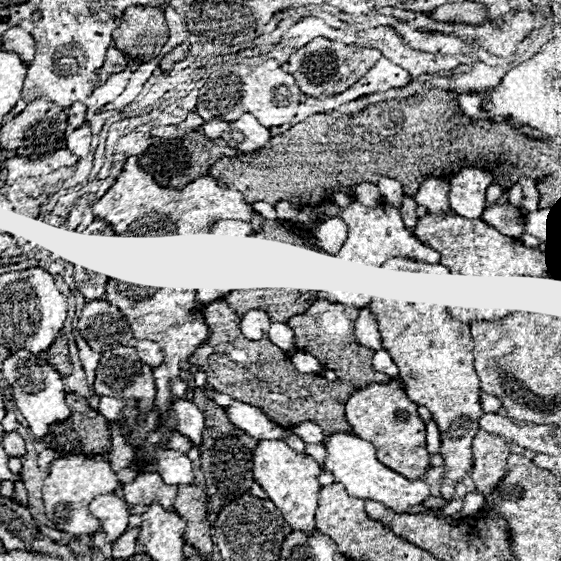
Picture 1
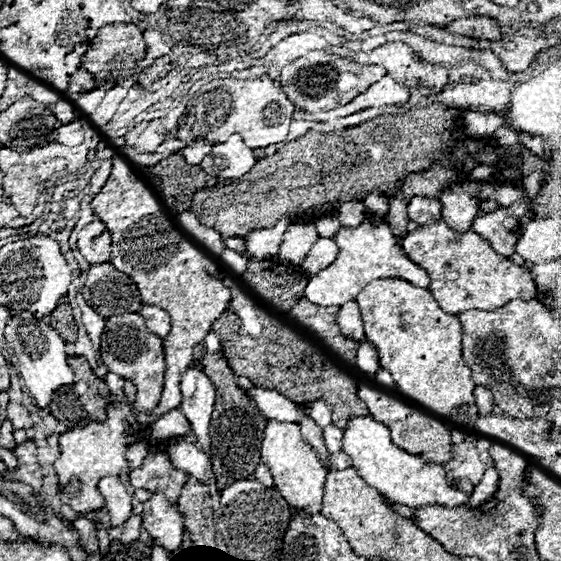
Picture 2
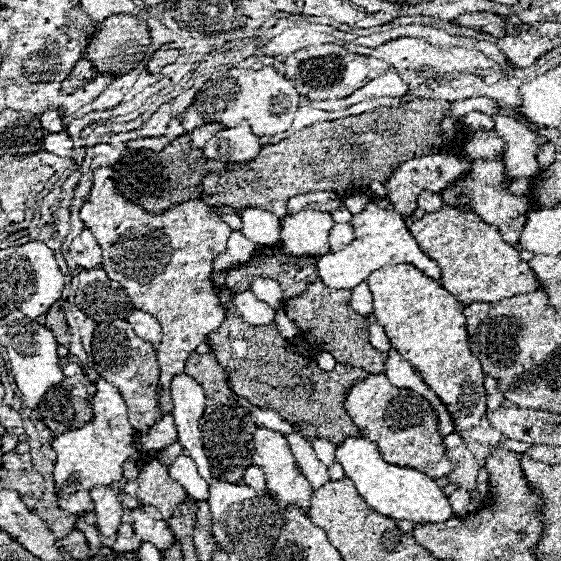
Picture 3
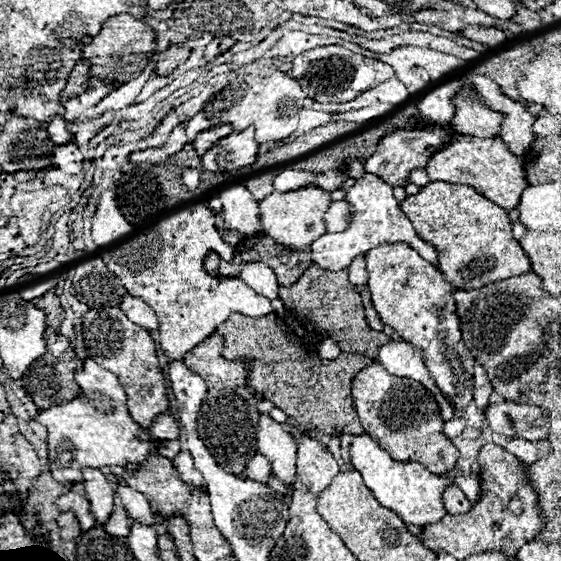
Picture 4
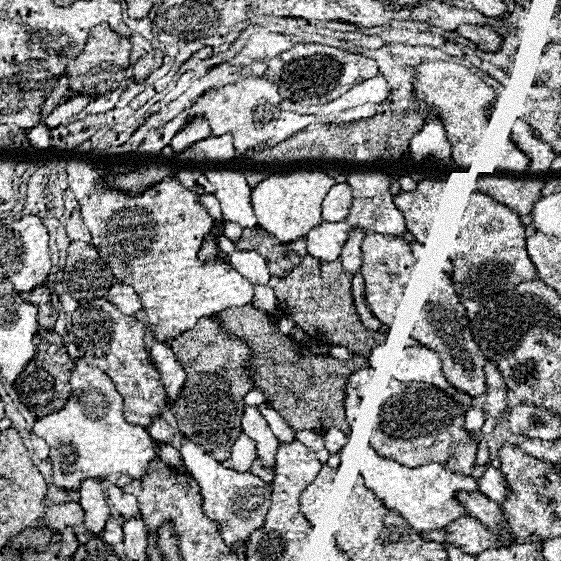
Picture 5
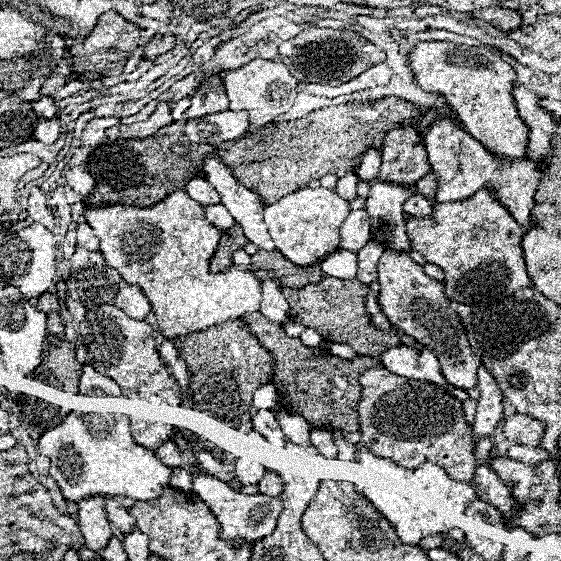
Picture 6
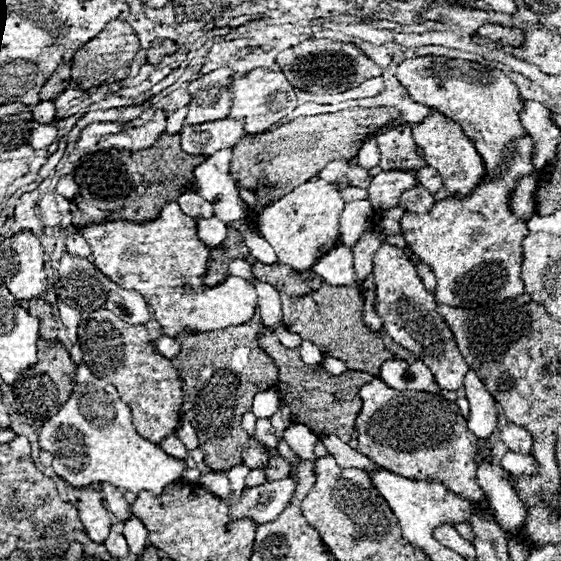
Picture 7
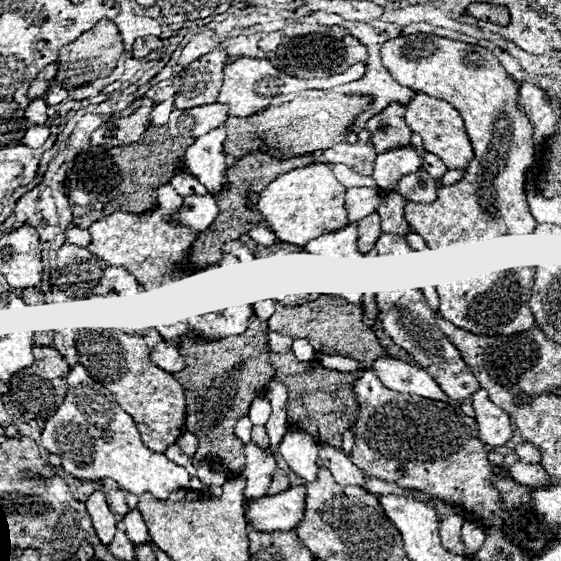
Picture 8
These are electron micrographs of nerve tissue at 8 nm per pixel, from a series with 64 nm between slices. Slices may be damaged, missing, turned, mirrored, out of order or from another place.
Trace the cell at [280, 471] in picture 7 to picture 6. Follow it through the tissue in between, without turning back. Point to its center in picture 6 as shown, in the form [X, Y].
[271, 485]

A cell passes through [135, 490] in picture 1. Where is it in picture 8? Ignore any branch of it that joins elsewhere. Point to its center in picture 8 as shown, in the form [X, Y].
[206, 537]

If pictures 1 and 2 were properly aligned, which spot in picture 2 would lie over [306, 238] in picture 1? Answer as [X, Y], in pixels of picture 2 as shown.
[286, 271]

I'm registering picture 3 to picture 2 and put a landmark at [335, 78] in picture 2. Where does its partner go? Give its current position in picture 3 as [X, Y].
[339, 72]

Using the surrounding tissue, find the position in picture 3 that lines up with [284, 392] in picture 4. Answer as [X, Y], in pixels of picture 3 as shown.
[276, 397]

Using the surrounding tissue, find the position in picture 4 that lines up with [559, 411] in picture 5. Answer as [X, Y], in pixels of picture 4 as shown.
[539, 413]

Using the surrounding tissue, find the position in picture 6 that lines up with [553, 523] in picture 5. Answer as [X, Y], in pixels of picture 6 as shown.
[541, 524]

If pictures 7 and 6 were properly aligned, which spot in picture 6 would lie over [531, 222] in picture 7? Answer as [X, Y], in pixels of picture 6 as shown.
[530, 215]

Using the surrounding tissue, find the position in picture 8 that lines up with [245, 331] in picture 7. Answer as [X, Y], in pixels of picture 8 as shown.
[244, 343]

